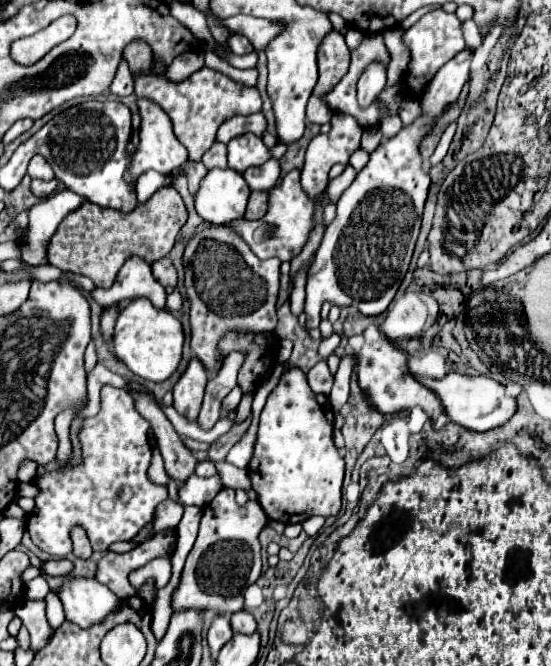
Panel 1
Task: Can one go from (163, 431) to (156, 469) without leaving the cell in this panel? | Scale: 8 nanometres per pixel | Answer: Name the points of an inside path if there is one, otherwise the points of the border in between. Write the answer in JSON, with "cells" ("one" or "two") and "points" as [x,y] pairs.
{"cells":"two","points":[[153,442],[158,446],[158,449],[162,454],[164,469],[166,469],[166,473],[168,473],[168,477],[170,477],[170,480]]}

